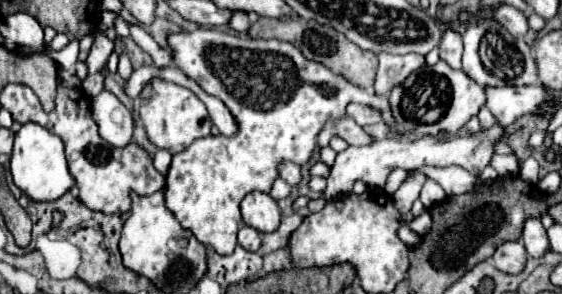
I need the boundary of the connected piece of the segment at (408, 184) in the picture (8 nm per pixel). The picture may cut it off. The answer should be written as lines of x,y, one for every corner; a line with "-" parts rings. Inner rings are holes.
411,172
409,178
399,186
399,190
393,194
393,202
395,202
395,208
401,212
403,220
405,222
411,222
413,220
413,214
411,214
411,204
419,198
419,190
425,182
425,176
419,174
419,172

